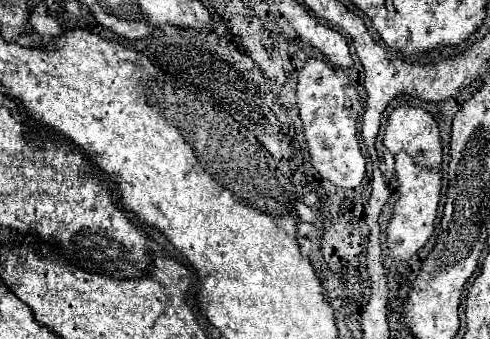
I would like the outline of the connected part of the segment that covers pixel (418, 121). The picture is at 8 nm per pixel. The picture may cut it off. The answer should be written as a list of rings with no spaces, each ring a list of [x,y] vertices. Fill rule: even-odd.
[[[405,103],[395,107],[393,113],[389,115],[383,143],[391,153],[399,153],[399,151],[409,153],[421,167],[439,167],[439,163],[441,163],[439,127],[437,127],[437,121],[431,117],[431,113],[423,107],[405,105]]]

